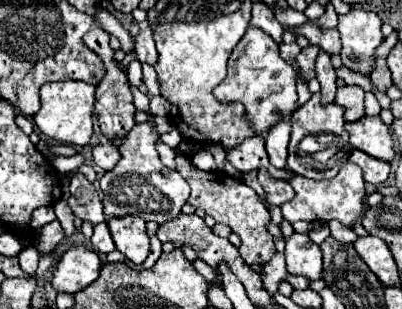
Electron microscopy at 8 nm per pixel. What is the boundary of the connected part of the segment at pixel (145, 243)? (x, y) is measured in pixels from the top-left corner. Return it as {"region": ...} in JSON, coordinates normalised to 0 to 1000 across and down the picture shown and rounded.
{"region":[[[343,696],[269,715],[289,806],[313,825],[333,858],[358,851],[373,819],[373,780],[363,761],[363,722]]]}

